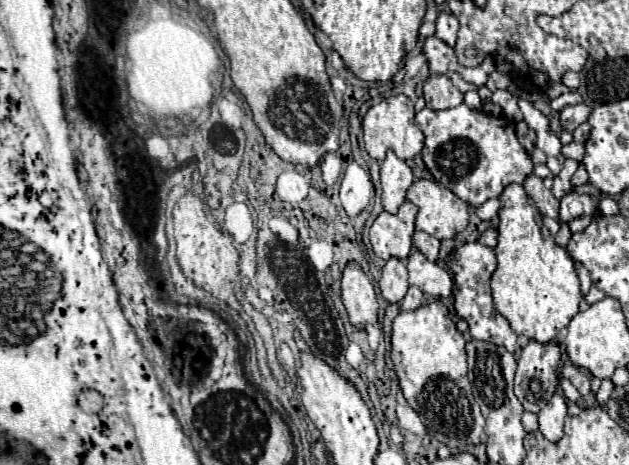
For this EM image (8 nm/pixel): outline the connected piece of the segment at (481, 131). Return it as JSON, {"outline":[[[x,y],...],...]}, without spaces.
{"outline":[[[466,104],[446,110],[422,108],[414,122],[424,134],[422,160],[440,186],[450,188],[470,206],[482,206],[490,198],[498,198],[512,182],[522,184],[532,174],[532,160],[518,142],[514,124],[506,118],[488,116]]]}

